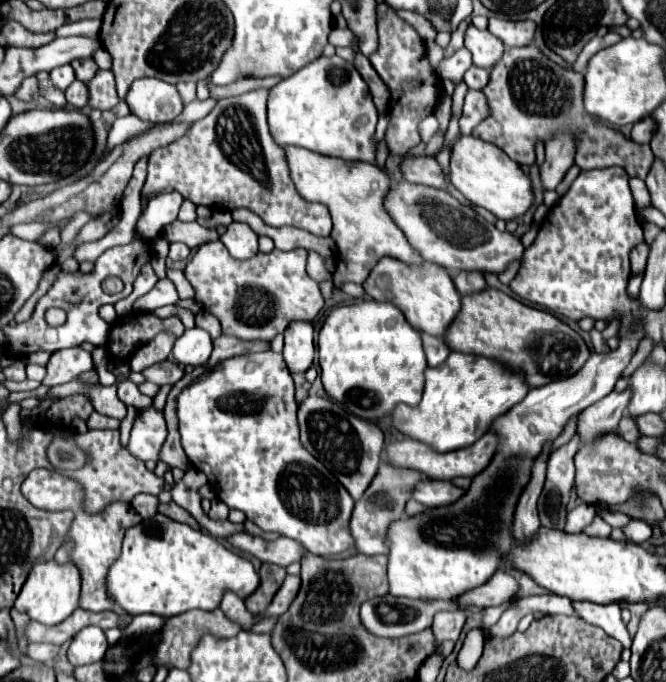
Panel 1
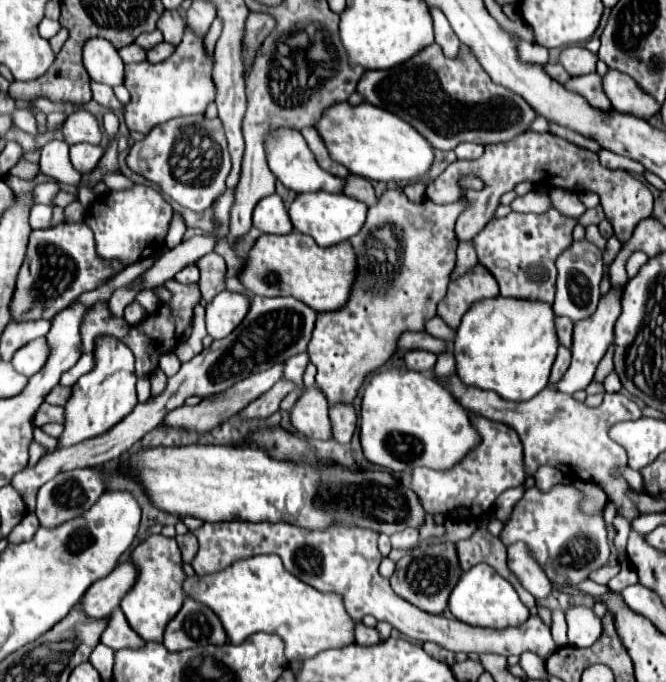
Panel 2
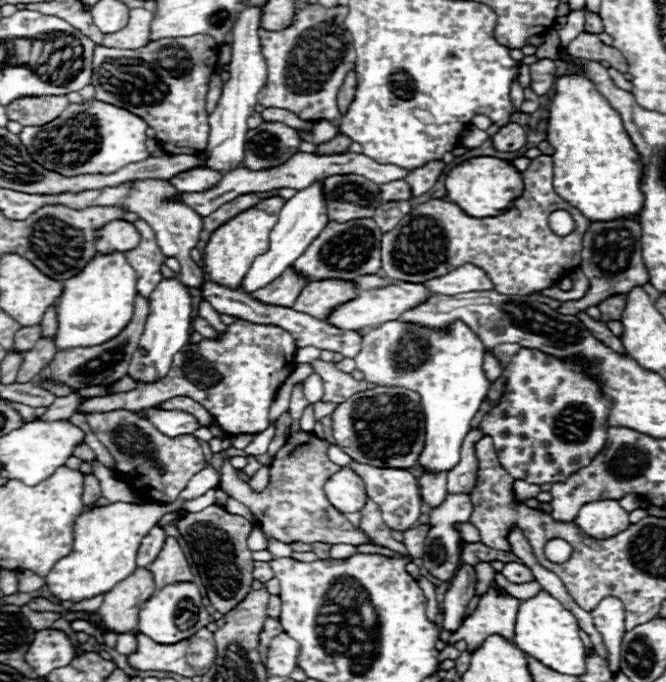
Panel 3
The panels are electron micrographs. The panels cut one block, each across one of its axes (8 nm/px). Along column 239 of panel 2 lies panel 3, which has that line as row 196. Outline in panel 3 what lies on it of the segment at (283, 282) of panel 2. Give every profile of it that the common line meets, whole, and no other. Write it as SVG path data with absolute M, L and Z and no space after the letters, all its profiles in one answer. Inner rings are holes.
M274 196L274 198L266 198L262 200L256 208L250 208L250 212L242 212L242 216L234 216L234 220L228 220L222 228L218 228L218 232L214 232L214 236L210 236L206 248L204 248L204 272L208 274L210 282L216 282L220 286L232 288L232 290L240 290L242 288L242 280L246 276L246 270L252 266L254 258L264 254L268 248L268 234L274 228L274 224L278 222L278 214L280 208L284 206L284 198Z

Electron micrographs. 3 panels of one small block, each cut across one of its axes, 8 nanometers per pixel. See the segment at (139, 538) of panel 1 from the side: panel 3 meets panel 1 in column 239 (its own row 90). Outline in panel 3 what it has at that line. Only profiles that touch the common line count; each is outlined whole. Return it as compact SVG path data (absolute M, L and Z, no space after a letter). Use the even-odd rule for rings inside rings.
M580 74L558 76L546 140L554 148L554 188L558 196L578 208L590 222L634 216L644 196L640 192L642 158L624 130L620 114Z

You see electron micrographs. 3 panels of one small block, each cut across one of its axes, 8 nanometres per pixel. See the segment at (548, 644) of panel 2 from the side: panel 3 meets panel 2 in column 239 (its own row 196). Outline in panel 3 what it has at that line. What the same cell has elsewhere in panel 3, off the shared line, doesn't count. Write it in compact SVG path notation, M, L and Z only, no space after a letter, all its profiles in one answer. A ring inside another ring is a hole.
M542 154L534 158L522 172L522 178L528 178L524 194L516 200L514 208L500 216L470 218L446 200L428 200L412 208L394 230L382 236L382 270L392 280L426 282L472 262L490 276L494 290L500 294L530 294L554 286L568 270L580 266L584 230L580 224L590 224L590 220L554 192L552 166L552 156ZM554 210L570 212L578 228L568 236L556 236L548 226L548 216Z

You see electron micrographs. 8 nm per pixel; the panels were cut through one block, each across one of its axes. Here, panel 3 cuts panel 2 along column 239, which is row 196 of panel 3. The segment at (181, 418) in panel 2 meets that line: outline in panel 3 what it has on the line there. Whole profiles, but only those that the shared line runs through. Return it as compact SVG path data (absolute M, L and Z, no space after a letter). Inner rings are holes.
M394 180L390 184L382 184L382 198L384 202L392 202L392 200L410 200L412 192L410 186L404 180Z

